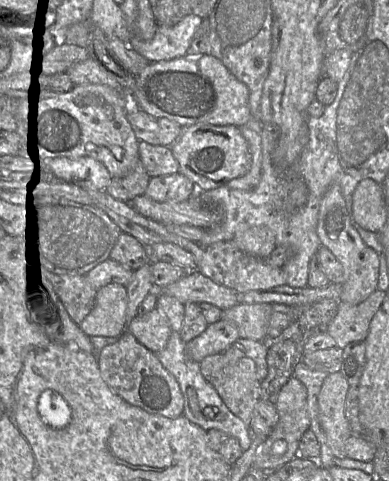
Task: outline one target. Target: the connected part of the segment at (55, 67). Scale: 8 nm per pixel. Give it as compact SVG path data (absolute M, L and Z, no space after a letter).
M64 43L53 51L48 57L31 60L28 65L35 69L41 69L48 73L63 73L75 63L91 57L90 47L84 48L78 45Z

